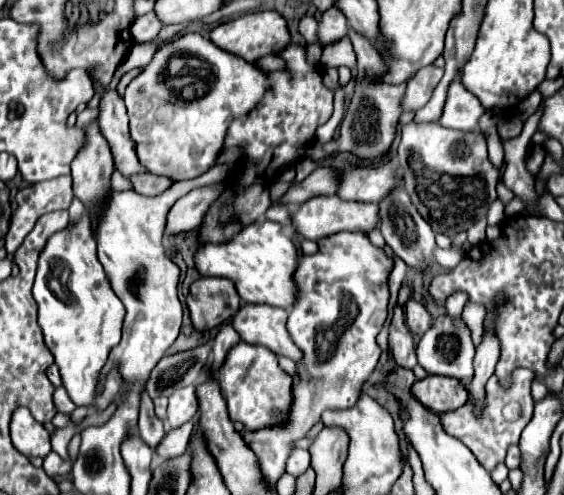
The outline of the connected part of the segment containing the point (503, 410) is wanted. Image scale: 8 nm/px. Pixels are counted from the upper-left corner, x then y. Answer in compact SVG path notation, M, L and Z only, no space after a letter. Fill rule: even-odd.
M519 368L513 370L511 374L511 386L501 386L495 374L489 378L485 386L485 412L481 414L481 418L475 418L471 412L471 402L467 402L465 406L461 406L459 410L453 412L445 412L439 414L443 430L455 438L459 438L479 460L479 464L485 470L493 470L499 462L505 460L507 448L511 444L519 442L519 436L523 432L523 428L529 424L531 416L533 416L533 398L531 398L531 382L533 382L535 374L527 368Z

